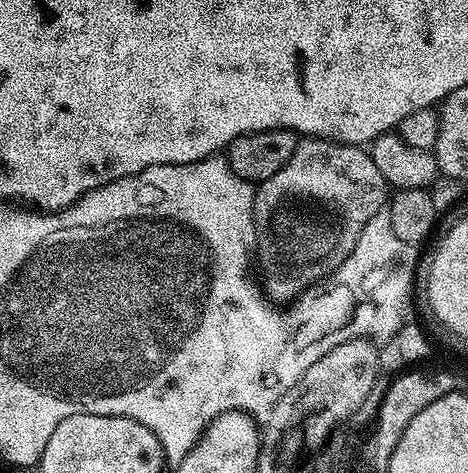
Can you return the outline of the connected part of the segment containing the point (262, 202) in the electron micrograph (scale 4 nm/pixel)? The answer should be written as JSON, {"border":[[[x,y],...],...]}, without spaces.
{"border":[[[325,139],[299,140],[292,159],[254,191],[256,253],[262,256],[271,291],[284,303],[335,273],[352,255],[368,219],[383,212],[387,201],[384,175],[376,171],[365,148]]]}

